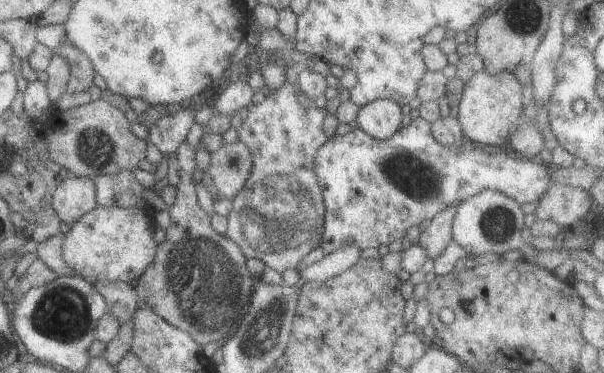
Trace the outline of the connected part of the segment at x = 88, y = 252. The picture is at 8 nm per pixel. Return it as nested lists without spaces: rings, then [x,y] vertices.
[[[96,206],[63,233],[62,261],[74,276],[89,283],[124,281],[133,284],[135,279],[152,263],[156,241],[152,237],[152,213],[145,208]]]

